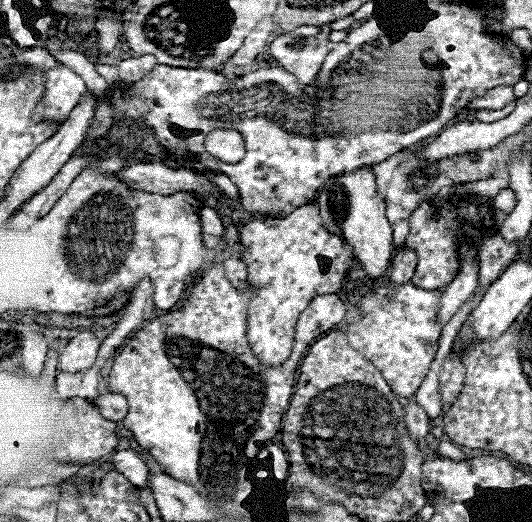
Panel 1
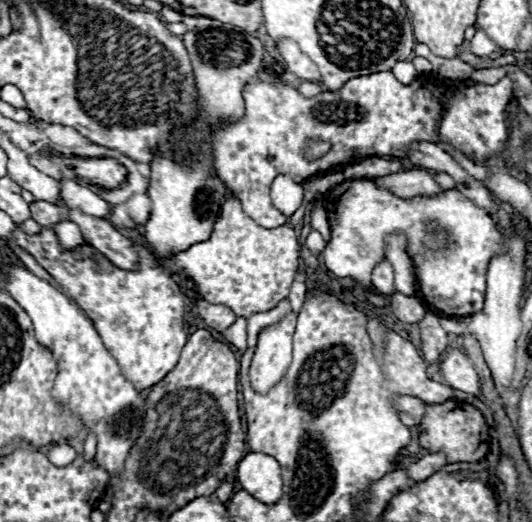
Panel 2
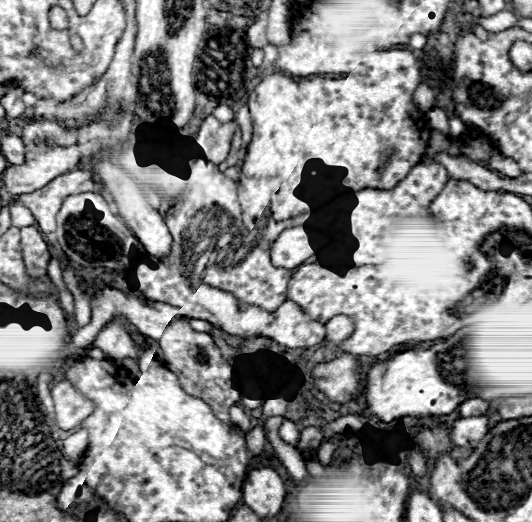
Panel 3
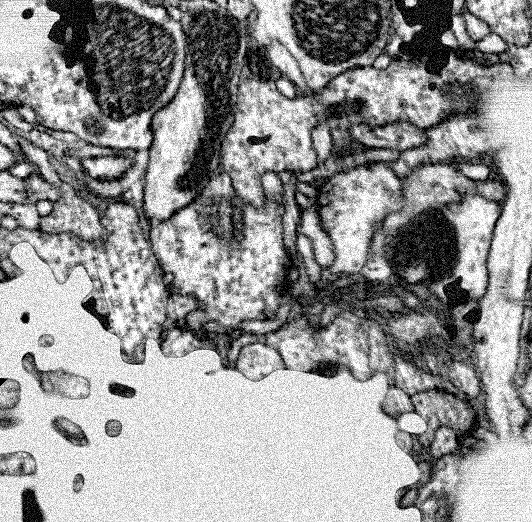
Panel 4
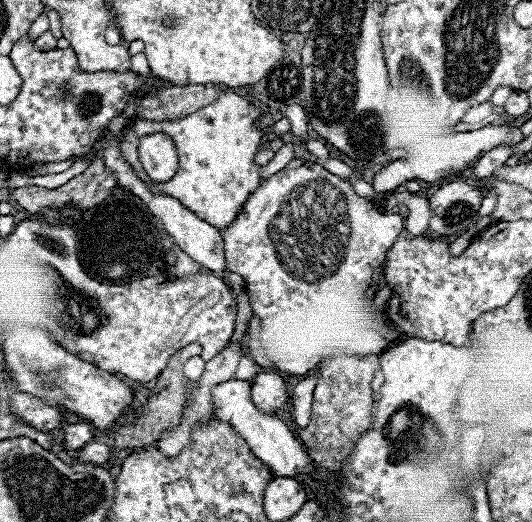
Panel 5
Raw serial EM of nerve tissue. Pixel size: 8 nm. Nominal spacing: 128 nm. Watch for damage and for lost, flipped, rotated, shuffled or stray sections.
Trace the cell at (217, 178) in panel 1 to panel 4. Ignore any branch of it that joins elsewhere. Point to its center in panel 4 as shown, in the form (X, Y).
(272, 185)

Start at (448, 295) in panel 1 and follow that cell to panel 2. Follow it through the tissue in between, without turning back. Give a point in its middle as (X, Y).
(70, 234)

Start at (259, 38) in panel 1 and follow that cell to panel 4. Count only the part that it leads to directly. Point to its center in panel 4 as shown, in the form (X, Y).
(280, 56)

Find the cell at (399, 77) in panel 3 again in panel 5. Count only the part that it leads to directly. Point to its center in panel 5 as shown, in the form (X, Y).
(216, 147)

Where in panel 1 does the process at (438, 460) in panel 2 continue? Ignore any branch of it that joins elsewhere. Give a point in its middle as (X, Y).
(132, 469)

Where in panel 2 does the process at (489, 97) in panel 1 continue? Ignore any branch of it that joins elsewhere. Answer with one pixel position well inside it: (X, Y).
(11, 95)

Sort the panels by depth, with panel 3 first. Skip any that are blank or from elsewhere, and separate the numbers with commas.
3, 5, 4, 2, 1

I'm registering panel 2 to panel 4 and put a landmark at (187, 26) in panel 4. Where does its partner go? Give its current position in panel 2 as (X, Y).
(177, 37)

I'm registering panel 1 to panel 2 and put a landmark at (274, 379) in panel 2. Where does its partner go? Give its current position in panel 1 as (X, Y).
(262, 380)

